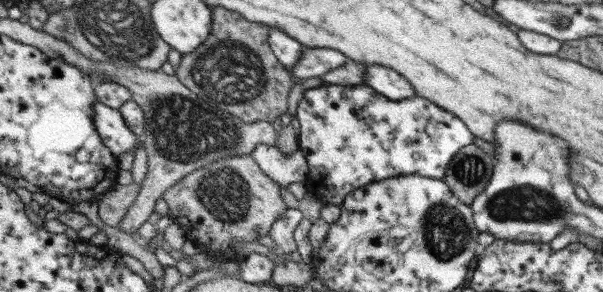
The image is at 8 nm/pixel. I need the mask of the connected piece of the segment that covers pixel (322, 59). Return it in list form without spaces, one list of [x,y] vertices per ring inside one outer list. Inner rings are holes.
[[[329,48],[303,49],[301,58],[292,68],[292,74],[296,81],[321,76],[334,68],[339,68],[348,59],[342,52],[335,52]]]

